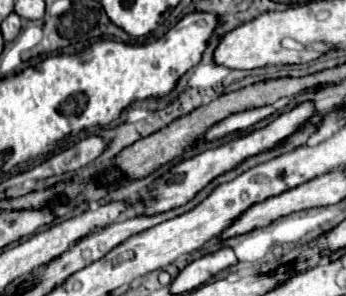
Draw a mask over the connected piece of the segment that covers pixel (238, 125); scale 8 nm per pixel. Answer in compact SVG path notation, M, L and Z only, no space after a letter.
M264 106L264 108L254 108L254 110L246 110L246 112L232 114L232 116L228 116L226 120L218 122L214 128L210 128L210 132L206 132L206 138L208 138L208 140L214 140L214 138L220 138L220 136L230 134L230 132L246 130L246 128L254 126L256 122L260 122L262 118L270 116L272 112L274 112L272 106Z

